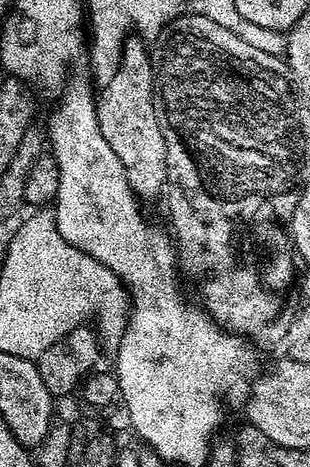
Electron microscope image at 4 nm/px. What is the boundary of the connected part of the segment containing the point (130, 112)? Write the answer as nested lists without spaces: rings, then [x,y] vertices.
[[[129,38],[125,41],[122,50],[122,58],[118,70],[112,76],[111,82],[105,88],[100,89],[97,101],[97,117],[99,118],[99,130],[103,130],[103,138],[111,150],[118,155],[127,174],[128,185],[142,201],[157,197],[168,185],[167,176],[167,144],[163,138],[161,123],[157,117],[157,101],[153,91],[153,61],[150,49],[146,43],[139,38]]]

